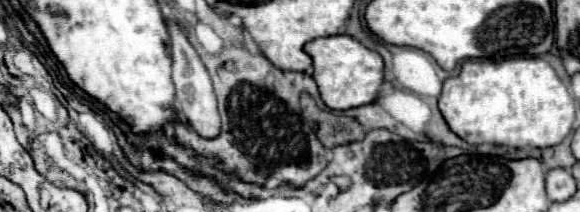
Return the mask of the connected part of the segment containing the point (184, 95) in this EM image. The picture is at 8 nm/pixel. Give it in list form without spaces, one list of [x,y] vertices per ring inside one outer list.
[[[166,20],[166,28],[168,28],[168,34],[170,34],[172,80],[174,80],[174,86],[176,86],[176,106],[178,106],[178,112],[192,124],[192,128],[202,138],[214,138],[220,132],[220,116],[218,116],[218,110],[216,110],[216,98],[214,98],[210,76],[208,76],[200,56],[192,48],[190,40],[182,32],[182,28],[176,22],[172,22],[172,20]]]

